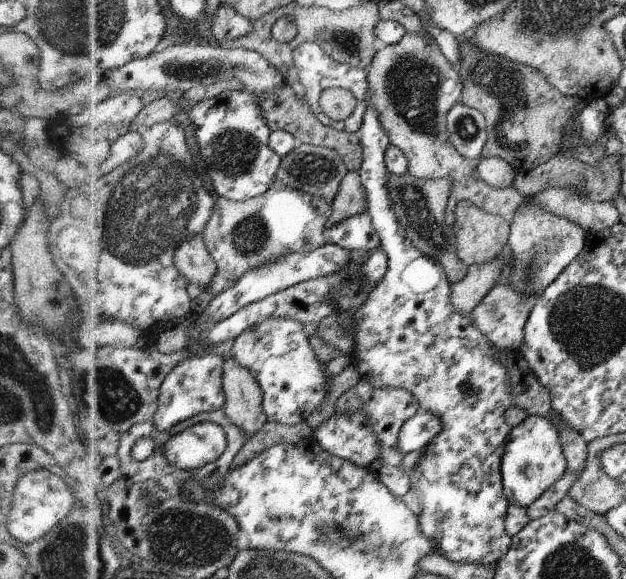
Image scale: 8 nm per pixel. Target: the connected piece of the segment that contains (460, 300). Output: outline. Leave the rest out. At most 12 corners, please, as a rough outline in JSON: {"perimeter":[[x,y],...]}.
{"perimeter":[[509,258],[468,266],[450,284],[454,310],[468,316],[494,286]]}

